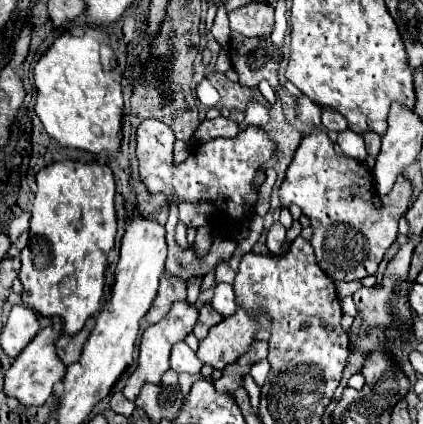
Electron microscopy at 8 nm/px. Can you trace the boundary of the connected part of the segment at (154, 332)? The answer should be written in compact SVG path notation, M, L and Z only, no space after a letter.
M176 302L176 304L170 308L170 312L166 314L166 318L164 318L162 322L152 324L152 326L148 326L148 328L144 330L142 340L140 340L138 368L132 372L132 376L128 378L128 382L126 382L124 390L122 390L124 396L126 396L130 402L134 402L134 400L138 398L138 394L140 394L140 390L142 390L144 384L160 384L162 374L164 374L166 370L170 370L168 358L170 358L172 344L184 340L184 336L186 336L188 332L192 332L196 320L198 320L198 310L196 310L194 306L188 306L186 302Z

